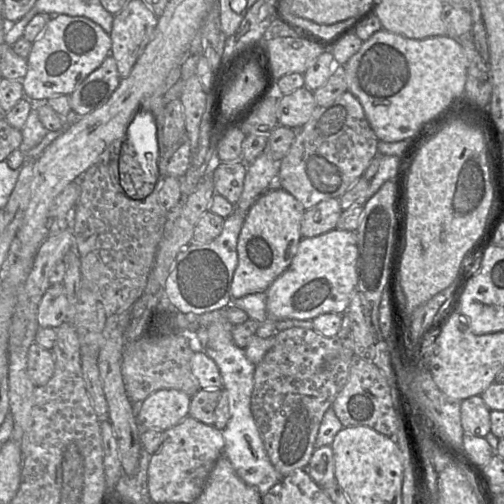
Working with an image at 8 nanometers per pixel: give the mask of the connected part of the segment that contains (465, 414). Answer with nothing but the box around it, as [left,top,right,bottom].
[460,396,491,437]

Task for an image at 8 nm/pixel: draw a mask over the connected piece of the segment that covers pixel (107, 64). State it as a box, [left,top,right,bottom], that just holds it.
[69,55,120,117]

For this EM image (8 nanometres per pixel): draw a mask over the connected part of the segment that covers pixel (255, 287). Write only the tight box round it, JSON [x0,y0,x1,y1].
[231,188,304,299]

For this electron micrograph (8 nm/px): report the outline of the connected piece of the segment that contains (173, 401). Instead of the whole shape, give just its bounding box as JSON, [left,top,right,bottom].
[133,389,191,431]

